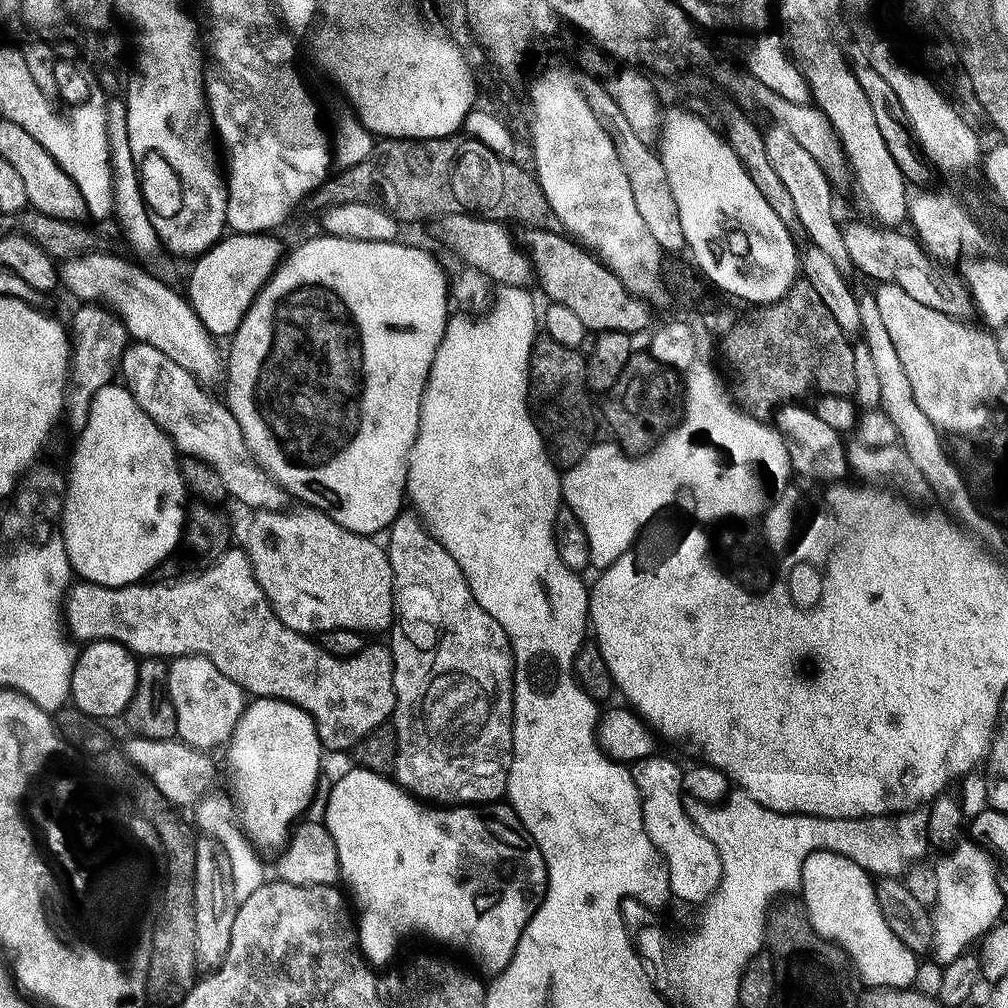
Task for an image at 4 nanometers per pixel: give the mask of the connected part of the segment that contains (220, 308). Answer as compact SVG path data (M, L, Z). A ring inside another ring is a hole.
M245 232L243 234L228 234L223 238L216 241L211 248L206 252L200 253L199 256L195 257L194 263L196 264L192 268L192 273L188 276L188 292L186 291L186 299L189 304L192 305L196 310L196 315L200 317L204 322L204 327L208 329L209 332L213 334L219 334L219 332L225 332L225 334L231 334L238 330L238 326L242 322L242 318L246 314L246 310L251 306L252 299L254 299L257 294L262 290L262 286L265 282L272 277L273 272L276 271L280 266L282 257L285 255L286 248L283 248L278 241L275 240L275 235L269 234L268 232Z

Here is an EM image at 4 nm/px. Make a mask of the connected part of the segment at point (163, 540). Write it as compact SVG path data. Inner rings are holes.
M113 382L106 385L102 390L98 390L98 394L92 403L92 409L88 411L86 426L79 429L78 436L80 436L80 441L77 442L76 453L72 456L72 472L70 471L68 476L68 493L64 499L64 510L62 513L62 521L64 520L62 539L66 546L68 561L72 563L73 573L81 581L110 586L111 588L121 588L127 584L143 581L147 577L144 575L151 568L158 567L172 551L172 555L177 551L184 534L184 521L186 519L184 492L186 494L186 479L181 457L178 455L176 446L172 443L170 437L152 421L150 414L146 414L146 410L142 410L142 406L138 406L136 399L129 394L127 388L120 382Z

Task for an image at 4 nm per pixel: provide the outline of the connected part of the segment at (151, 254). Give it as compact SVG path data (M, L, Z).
M109 131L108 147L112 158L112 211L114 220L120 223L124 236L130 247L136 251L135 259L142 267L165 282L175 281L176 268L172 265L173 257L169 255L148 217L148 208L144 204L144 195L140 189L140 170L136 167L132 151L128 145L127 131Z

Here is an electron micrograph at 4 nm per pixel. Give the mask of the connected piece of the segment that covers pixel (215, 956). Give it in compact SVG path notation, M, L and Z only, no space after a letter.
M204 838L196 845L196 861L194 862L194 922L196 937L194 938L194 954L196 966L201 973L215 972L226 958L230 950L230 930L234 926L238 903L226 887L225 869L215 864L218 858L218 845L211 838Z

